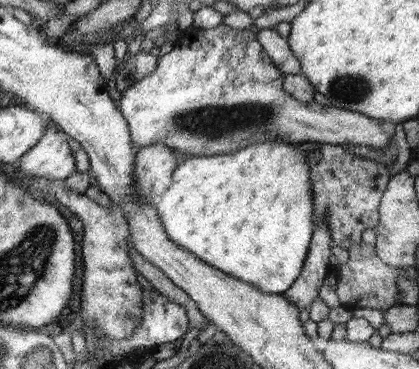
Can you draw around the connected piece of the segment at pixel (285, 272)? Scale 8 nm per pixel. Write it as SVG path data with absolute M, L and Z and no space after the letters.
M275 138L275 140L268 142L246 146L242 150L236 150L230 154L190 155L182 165L177 166L177 170L173 174L172 184L161 197L161 201L155 204L157 213L165 224L166 232L169 232L170 239L174 240L182 249L198 256L202 262L217 267L218 270L232 278L252 283L254 287L261 288L262 292L266 292L266 294L282 295L286 293L286 290L292 289L294 282L302 272L306 256L308 256L310 241L316 224L313 216L313 194L309 181L309 160L305 155L306 151L301 150L298 145L299 143L290 142L289 139L279 140L279 138Z

